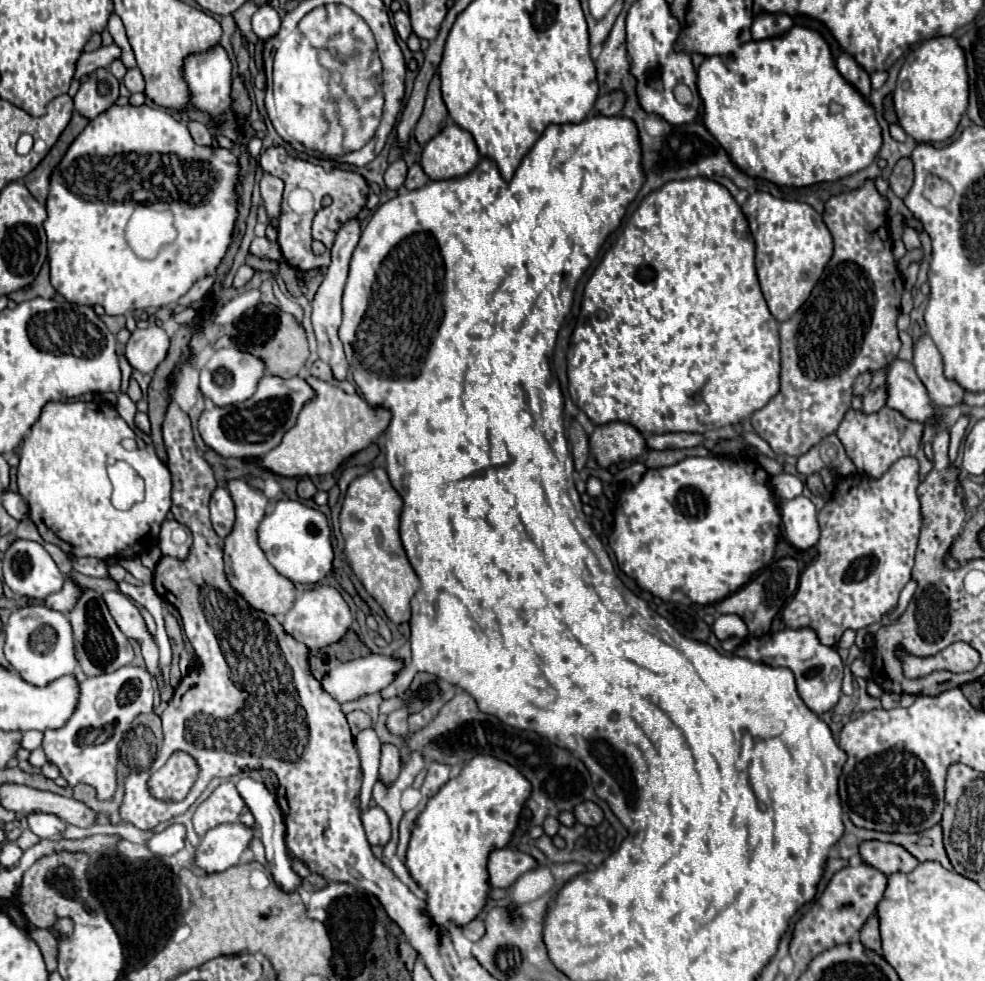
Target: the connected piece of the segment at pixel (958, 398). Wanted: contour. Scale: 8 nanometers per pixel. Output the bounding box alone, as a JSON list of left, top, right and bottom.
[914,334,964,406]

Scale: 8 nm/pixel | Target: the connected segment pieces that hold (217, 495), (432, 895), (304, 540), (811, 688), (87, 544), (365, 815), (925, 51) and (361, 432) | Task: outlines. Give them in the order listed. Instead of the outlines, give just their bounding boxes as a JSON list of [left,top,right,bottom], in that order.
[[210,488,234,538],[406,754,532,932],[258,500,332,584],[734,628,844,714],[18,402,172,560],[362,806,390,846],[894,36,968,142],[246,376,390,478]]

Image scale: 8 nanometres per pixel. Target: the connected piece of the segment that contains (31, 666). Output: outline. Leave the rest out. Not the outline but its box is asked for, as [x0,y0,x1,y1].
[4,604,78,686]

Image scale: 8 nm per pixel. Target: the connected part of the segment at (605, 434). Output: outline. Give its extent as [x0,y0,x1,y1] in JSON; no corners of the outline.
[590,422,644,468]

